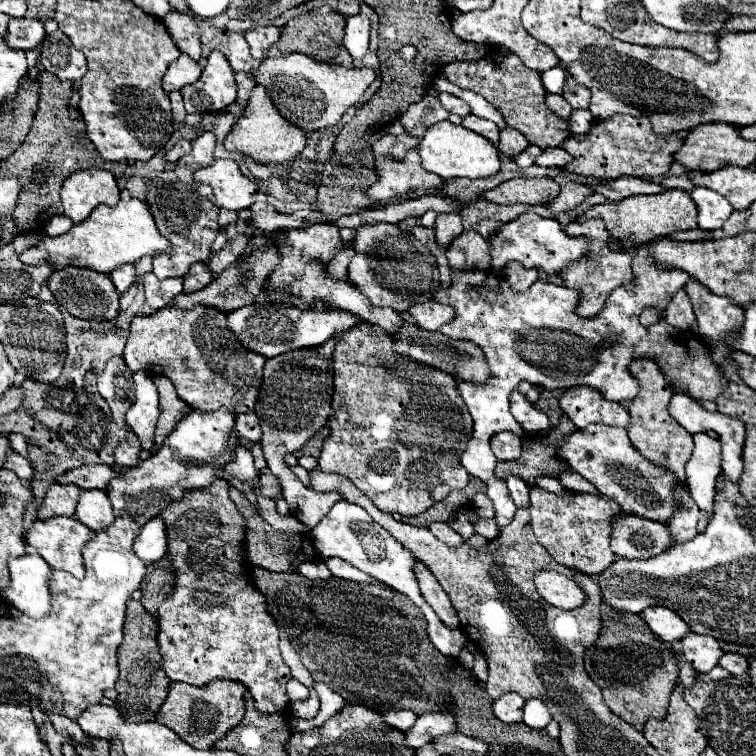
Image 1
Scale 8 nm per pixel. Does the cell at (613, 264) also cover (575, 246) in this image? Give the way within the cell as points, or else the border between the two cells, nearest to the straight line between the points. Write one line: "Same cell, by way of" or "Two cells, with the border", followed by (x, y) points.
Two cells, with the border (558, 274), (560, 269), (563, 269), (572, 261), (585, 257), (586, 253), (590, 250), (588, 239), (572, 237), (563, 230), (563, 227)

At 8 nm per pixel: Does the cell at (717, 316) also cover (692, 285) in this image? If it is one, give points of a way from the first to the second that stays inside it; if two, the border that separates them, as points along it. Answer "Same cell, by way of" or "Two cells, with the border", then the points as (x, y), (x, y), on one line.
Same cell, by way of (716, 307)

